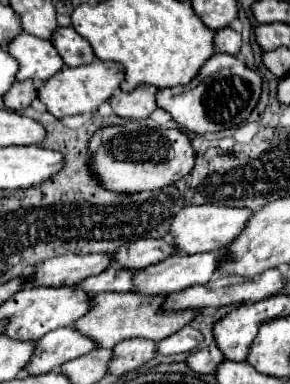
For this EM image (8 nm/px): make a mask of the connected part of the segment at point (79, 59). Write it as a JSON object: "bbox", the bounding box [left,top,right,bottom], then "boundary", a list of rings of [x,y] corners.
{"bbox":[52,27,96,67],"boundary":[[[58,27],[52,35],[52,43],[68,67],[88,65],[96,59],[88,41],[84,37],[78,37],[72,27]]]}

